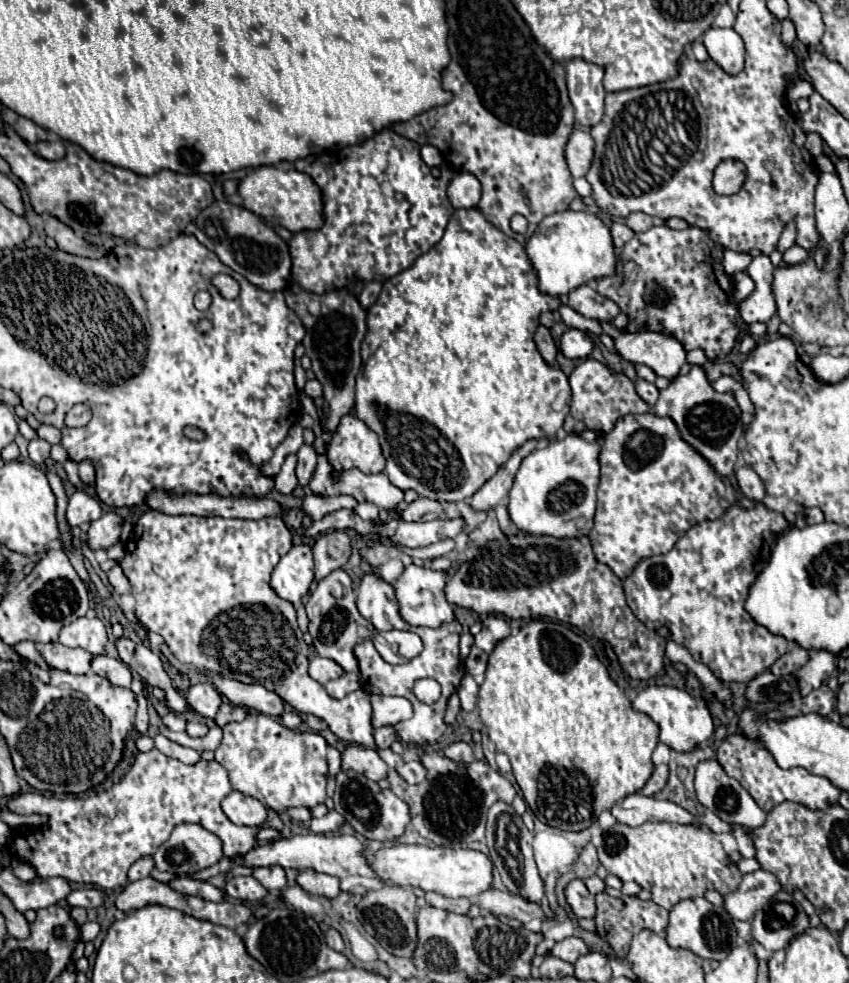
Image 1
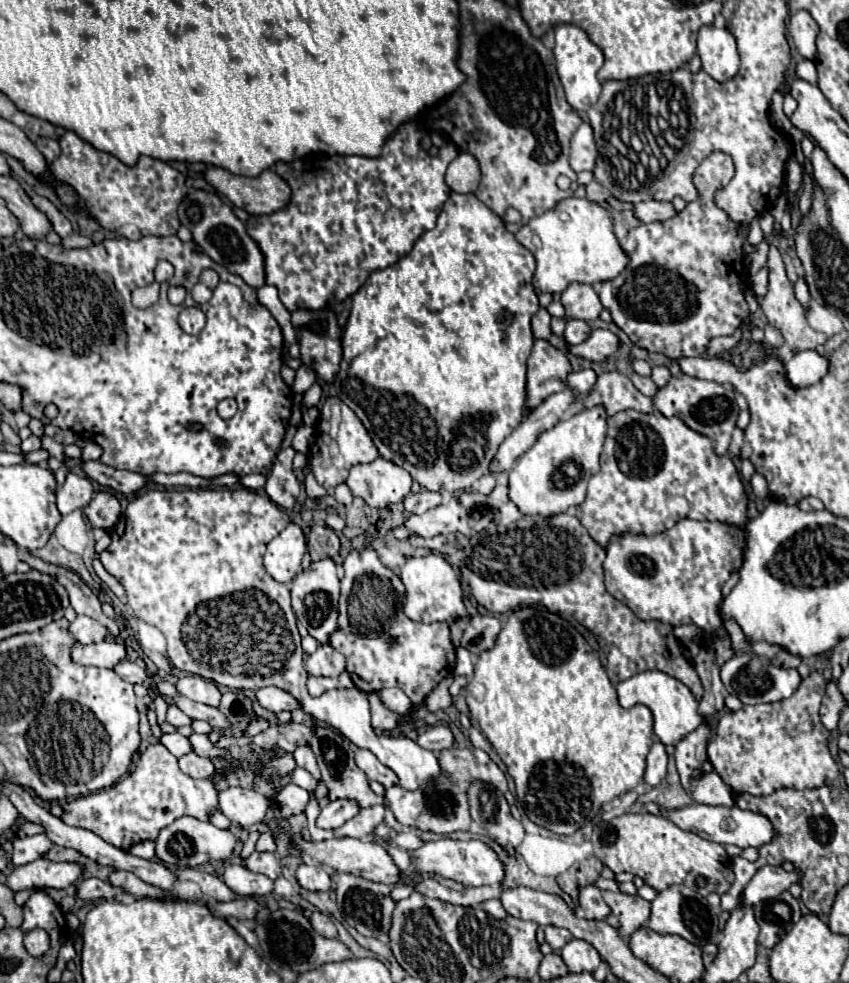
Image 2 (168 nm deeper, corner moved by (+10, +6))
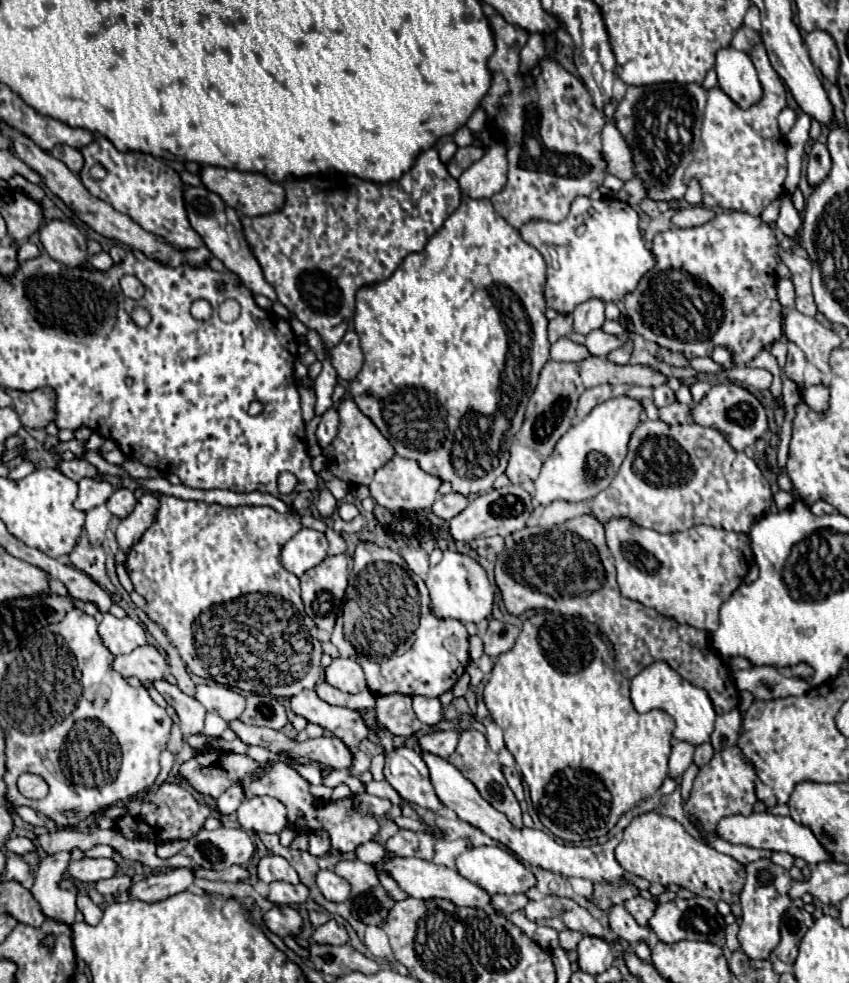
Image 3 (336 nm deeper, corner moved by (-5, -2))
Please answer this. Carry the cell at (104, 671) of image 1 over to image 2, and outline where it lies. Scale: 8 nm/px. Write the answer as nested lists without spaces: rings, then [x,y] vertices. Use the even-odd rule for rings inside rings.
[[[125,659],[125,663],[119,663],[117,667],[113,667],[119,675],[121,675],[121,679],[125,679],[127,683],[145,683],[147,681],[147,671],[141,667],[141,665],[137,665],[137,663],[133,663],[133,661],[127,661]]]

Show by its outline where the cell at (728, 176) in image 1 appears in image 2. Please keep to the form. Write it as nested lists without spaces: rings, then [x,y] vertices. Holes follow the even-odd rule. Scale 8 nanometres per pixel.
[[[713,153],[709,155],[695,171],[695,187],[699,189],[699,199],[697,201],[691,201],[687,203],[687,207],[673,219],[669,221],[661,221],[661,223],[641,223],[639,227],[631,229],[629,235],[627,235],[627,241],[623,243],[623,249],[629,253],[629,265],[623,269],[623,273],[611,281],[605,281],[601,283],[599,287],[599,299],[603,303],[605,309],[609,309],[613,321],[617,327],[621,327],[629,339],[647,349],[647,351],[653,351],[653,353],[663,353],[667,355],[669,359],[675,359],[675,357],[699,357],[699,355],[705,355],[705,343],[709,343],[709,339],[713,337],[719,337],[719,335],[733,335],[735,329],[743,323],[743,319],[749,315],[749,305],[745,301],[745,295],[743,295],[743,287],[747,287],[749,283],[749,271],[747,271],[747,265],[745,265],[745,253],[743,253],[743,243],[747,241],[747,235],[749,235],[749,225],[741,225],[741,223],[735,223],[729,219],[729,215],[719,209],[715,203],[713,203],[713,193],[719,189],[719,187],[725,187],[725,183],[729,183],[729,179],[733,177],[733,161],[729,159],[729,155],[725,153]]]

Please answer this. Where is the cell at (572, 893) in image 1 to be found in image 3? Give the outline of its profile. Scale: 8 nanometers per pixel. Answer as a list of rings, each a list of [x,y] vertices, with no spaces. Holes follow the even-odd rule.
[[[612,905],[608,911],[608,925],[610,929],[628,943],[636,943],[636,941],[646,941],[650,929],[648,927],[640,927],[634,917],[622,907],[622,905]]]

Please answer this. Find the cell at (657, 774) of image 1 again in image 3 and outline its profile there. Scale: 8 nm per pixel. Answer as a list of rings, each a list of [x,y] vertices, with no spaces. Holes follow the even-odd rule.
[[[674,741],[668,769],[670,769],[670,777],[672,777],[676,783],[680,783],[682,773],[692,765],[692,755],[694,755],[694,747],[692,747],[690,743]]]

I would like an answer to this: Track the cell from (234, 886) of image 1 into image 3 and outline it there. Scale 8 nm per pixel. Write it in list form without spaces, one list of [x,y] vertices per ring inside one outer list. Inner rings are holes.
[[[274,881],[268,887],[270,887],[270,891],[268,891],[266,899],[276,905],[298,905],[308,899],[308,889],[302,883],[290,885],[284,881]]]

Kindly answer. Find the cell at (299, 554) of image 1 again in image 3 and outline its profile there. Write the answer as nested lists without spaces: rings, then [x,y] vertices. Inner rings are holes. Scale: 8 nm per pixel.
[[[302,527],[284,547],[280,553],[282,567],[296,577],[302,577],[308,569],[316,567],[326,559],[328,541],[324,533],[318,533],[314,529]]]

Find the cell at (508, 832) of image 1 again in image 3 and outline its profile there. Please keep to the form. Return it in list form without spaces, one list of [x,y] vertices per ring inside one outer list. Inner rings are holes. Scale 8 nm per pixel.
[[[472,729],[472,731],[464,731],[464,733],[460,735],[460,743],[458,743],[456,751],[448,757],[448,763],[452,763],[466,779],[470,779],[470,781],[476,785],[476,789],[480,791],[480,795],[482,795],[492,807],[496,807],[496,811],[504,813],[514,827],[524,827],[520,805],[518,805],[518,801],[516,801],[512,789],[508,787],[508,783],[506,783],[506,779],[504,779],[504,775],[502,775],[502,771],[500,771],[498,755],[490,749],[490,745],[488,745],[488,741],[486,741],[486,737],[484,737],[482,733],[474,731],[474,729]]]

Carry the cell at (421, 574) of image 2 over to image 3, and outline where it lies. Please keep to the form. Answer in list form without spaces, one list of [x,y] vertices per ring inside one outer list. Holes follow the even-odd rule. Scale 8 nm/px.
[[[449,550],[443,553],[442,561],[438,565],[430,567],[428,577],[426,577],[426,587],[430,591],[432,613],[438,619],[454,617],[462,623],[478,623],[490,616],[495,598],[495,588],[488,581],[488,575],[484,573],[484,569],[474,559],[470,559],[466,555],[452,553]]]

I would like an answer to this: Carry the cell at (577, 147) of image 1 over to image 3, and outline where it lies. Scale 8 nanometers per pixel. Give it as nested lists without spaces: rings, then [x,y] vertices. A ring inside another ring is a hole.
[[[606,123],[604,131],[602,131],[602,157],[606,161],[606,173],[612,173],[614,177],[628,181],[634,177],[634,169],[632,169],[632,153],[626,145],[626,141],[622,139],[620,131],[612,125]]]

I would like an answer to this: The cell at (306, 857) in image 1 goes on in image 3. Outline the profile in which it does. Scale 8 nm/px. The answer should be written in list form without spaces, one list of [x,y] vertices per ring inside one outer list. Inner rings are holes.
[[[386,855],[378,863],[374,863],[374,867],[378,873],[390,875],[402,891],[406,891],[410,897],[416,897],[416,899],[448,899],[458,907],[464,905],[464,907],[478,907],[478,909],[488,907],[488,901],[490,901],[484,889],[464,879],[456,869],[440,867],[436,863],[430,863],[418,857],[388,857]]]

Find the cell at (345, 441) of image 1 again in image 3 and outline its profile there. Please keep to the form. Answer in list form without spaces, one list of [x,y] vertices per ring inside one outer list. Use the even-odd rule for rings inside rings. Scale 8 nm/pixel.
[[[342,399],[338,403],[338,415],[340,415],[338,435],[324,451],[326,467],[340,481],[346,481],[350,485],[368,485],[376,469],[384,467],[394,457],[394,447],[376,429],[376,425],[356,407],[352,399]]]

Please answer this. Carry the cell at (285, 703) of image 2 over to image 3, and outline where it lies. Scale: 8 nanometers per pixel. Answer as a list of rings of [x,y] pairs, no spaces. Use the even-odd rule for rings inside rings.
[[[308,689],[290,697],[290,709],[294,715],[302,715],[310,723],[316,723],[322,729],[332,731],[336,737],[340,737],[350,747],[354,755],[354,765],[350,773],[360,775],[370,767],[370,759],[358,751],[358,743],[370,737],[370,729],[364,725],[358,711],[328,705],[314,691],[308,691]]]

